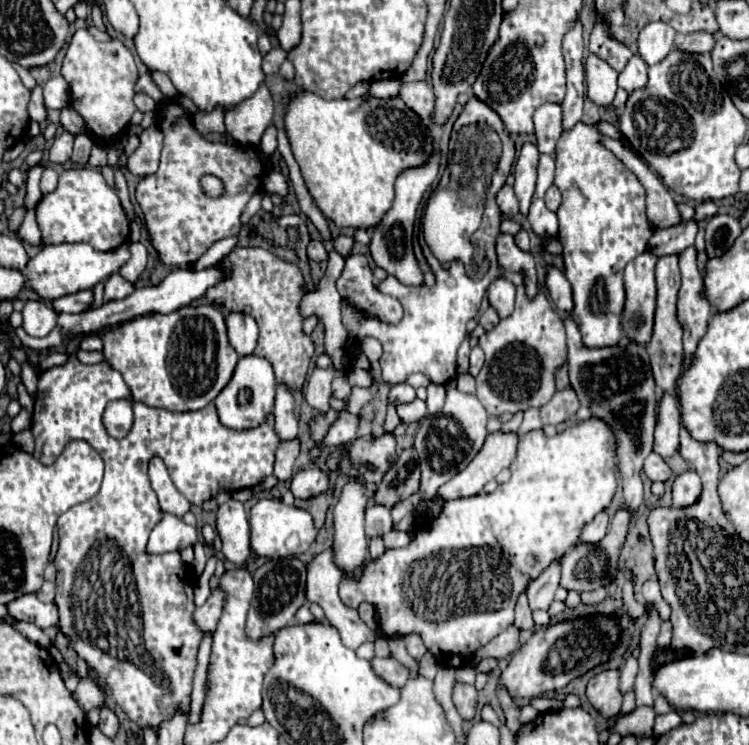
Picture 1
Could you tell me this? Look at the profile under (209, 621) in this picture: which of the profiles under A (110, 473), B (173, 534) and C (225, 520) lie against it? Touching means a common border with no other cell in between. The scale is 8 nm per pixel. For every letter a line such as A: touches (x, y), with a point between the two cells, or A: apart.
A: touches (195, 623)
B: apart
C: apart

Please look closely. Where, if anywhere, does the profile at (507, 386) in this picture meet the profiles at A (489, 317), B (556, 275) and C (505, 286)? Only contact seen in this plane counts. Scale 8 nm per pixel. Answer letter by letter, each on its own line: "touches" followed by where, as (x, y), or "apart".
A: touches (493, 327)
B: touches (554, 307)
C: touches (514, 305)

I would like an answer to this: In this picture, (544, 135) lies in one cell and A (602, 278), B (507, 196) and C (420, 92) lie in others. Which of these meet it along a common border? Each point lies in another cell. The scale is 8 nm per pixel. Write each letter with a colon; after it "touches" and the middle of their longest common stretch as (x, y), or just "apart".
A: touches (556, 142)
B: apart
C: apart

